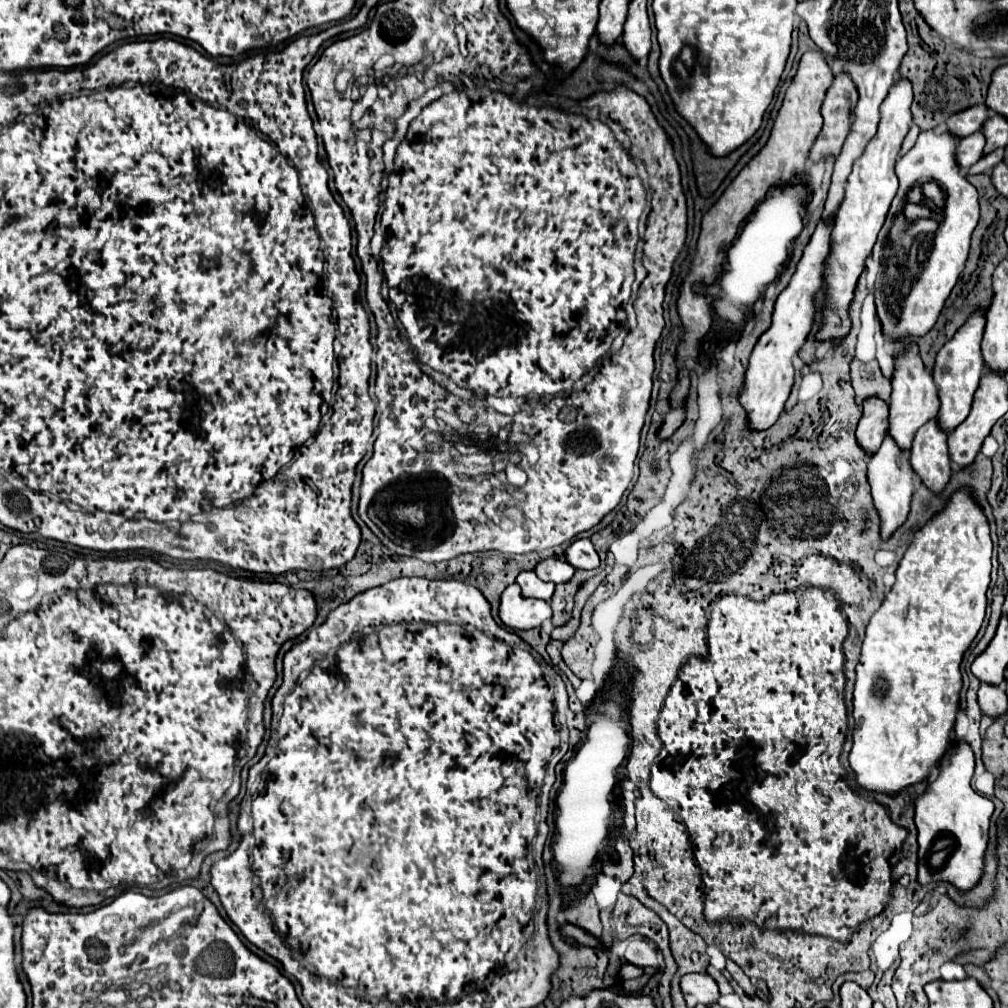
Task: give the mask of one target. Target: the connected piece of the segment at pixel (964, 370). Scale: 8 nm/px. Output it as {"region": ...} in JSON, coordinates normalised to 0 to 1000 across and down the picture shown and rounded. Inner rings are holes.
{"region":[[[968,307],[968,311],[964,311],[964,314],[960,314],[960,318],[948,328],[948,334],[944,334],[944,338],[940,338],[929,354],[925,372],[927,372],[927,380],[931,384],[931,394],[933,394],[931,420],[937,424],[937,428],[944,428],[962,410],[966,388],[970,384],[974,368],[978,366],[974,346],[972,346],[976,322],[978,322],[976,307]]]}

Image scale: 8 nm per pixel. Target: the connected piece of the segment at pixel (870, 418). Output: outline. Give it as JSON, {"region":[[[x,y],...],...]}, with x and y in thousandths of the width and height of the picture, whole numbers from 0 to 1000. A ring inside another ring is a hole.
{"region":[[[861,394],[855,404],[857,404],[857,410],[855,410],[855,416],[851,420],[849,434],[851,434],[853,443],[859,449],[867,449],[873,443],[873,439],[881,428],[883,406],[871,394]]]}

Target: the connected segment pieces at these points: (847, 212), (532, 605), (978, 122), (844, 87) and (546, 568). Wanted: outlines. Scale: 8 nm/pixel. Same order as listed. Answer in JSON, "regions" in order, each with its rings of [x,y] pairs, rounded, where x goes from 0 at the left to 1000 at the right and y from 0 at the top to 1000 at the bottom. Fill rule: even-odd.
{"regions":[[[[893,76],[885,88],[881,90],[879,98],[875,100],[873,106],[873,124],[871,132],[861,140],[857,152],[853,154],[853,160],[845,166],[845,172],[841,174],[839,180],[839,193],[837,199],[833,201],[827,229],[825,229],[825,253],[821,257],[821,267],[819,267],[819,293],[821,293],[821,303],[817,305],[817,324],[810,332],[810,336],[817,338],[833,338],[841,326],[843,326],[843,316],[841,316],[841,303],[845,299],[847,283],[857,267],[857,259],[863,253],[869,233],[879,217],[881,205],[889,193],[891,188],[891,178],[887,172],[887,164],[895,146],[895,140],[905,124],[905,82],[899,76]]],[[[508,578],[496,592],[496,614],[506,624],[530,624],[548,612],[548,604],[538,594],[518,592],[516,580]]],[[[972,102],[972,104],[964,104],[952,112],[946,112],[944,116],[940,116],[938,126],[942,132],[946,132],[950,136],[958,136],[958,134],[964,134],[966,130],[974,128],[978,118],[980,118],[980,106],[976,102]]],[[[835,70],[823,84],[819,98],[815,102],[817,126],[804,150],[804,160],[812,162],[819,156],[833,154],[833,148],[845,130],[847,106],[851,100],[851,92],[843,76]]],[[[544,553],[532,561],[532,570],[538,576],[548,576],[548,578],[562,578],[569,570],[569,563],[560,555],[560,553]]]]}

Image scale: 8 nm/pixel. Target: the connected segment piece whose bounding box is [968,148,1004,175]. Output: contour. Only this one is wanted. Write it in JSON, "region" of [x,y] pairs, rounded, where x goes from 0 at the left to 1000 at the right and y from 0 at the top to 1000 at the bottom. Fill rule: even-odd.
{"region":[[[990,147],[982,153],[971,158],[969,162],[964,164],[960,170],[962,174],[970,172],[978,172],[982,174],[984,168],[996,158],[996,147]]]}

